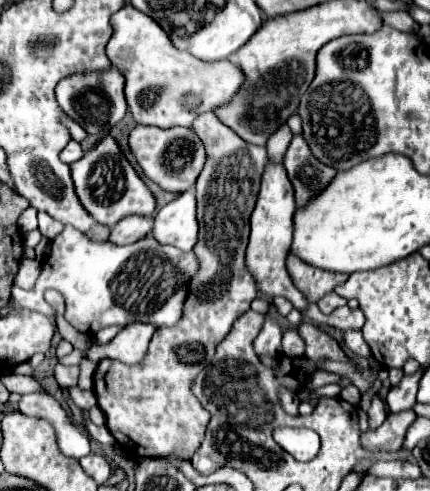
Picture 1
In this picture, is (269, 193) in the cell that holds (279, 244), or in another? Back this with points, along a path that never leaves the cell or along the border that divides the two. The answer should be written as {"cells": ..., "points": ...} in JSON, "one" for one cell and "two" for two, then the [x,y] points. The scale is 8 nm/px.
{"cells":"one","points":[[280,216]]}

